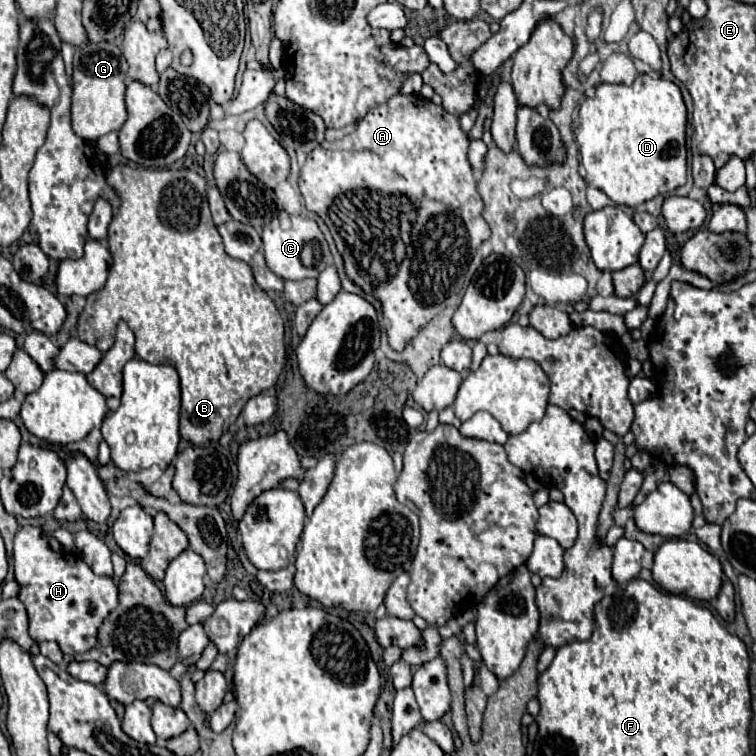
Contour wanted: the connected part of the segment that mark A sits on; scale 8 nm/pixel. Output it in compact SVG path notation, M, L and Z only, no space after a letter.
M393 95L387 103L373 107L363 121L359 123L357 131L347 135L341 143L343 147L337 149L327 149L327 147L315 147L309 155L305 165L301 167L301 175L299 175L299 187L305 199L305 207L313 213L317 213L329 227L335 245L339 249L339 253L343 255L345 261L345 271L347 275L369 295L379 297L381 305L383 305L383 315L387 321L387 333L389 333L389 343L395 351L403 349L403 345L407 345L407 341L411 341L411 337L415 337L415 333L419 333L419 329L423 329L423 325L427 325L427 321L431 321L431 317L435 317L435 313L443 311L445 307L453 305L461 287L463 287L463 279L467 273L467 265L471 263L477 247L481 241L485 241L489 237L489 229L487 223L481 217L483 211L483 201L479 201L479 193L475 189L475 177L473 177L473 169L467 161L467 145L469 145L469 137L467 133L463 133L459 129L459 119L451 113L447 113L441 105L435 105L433 101L427 101L419 95Z

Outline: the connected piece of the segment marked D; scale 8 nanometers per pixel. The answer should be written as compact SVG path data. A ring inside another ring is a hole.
M639 75L631 85L597 85L595 97L585 97L579 115L573 121L573 133L581 151L585 181L601 189L617 205L637 207L657 195L665 195L686 183L687 174L687 108L681 91L673 81Z

